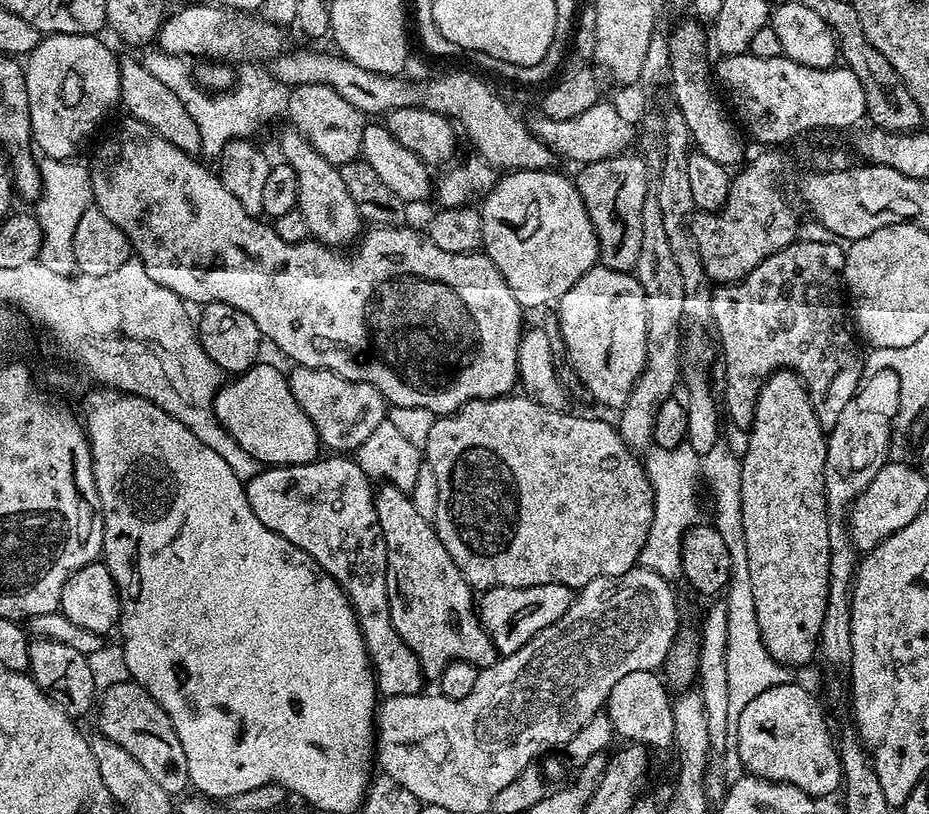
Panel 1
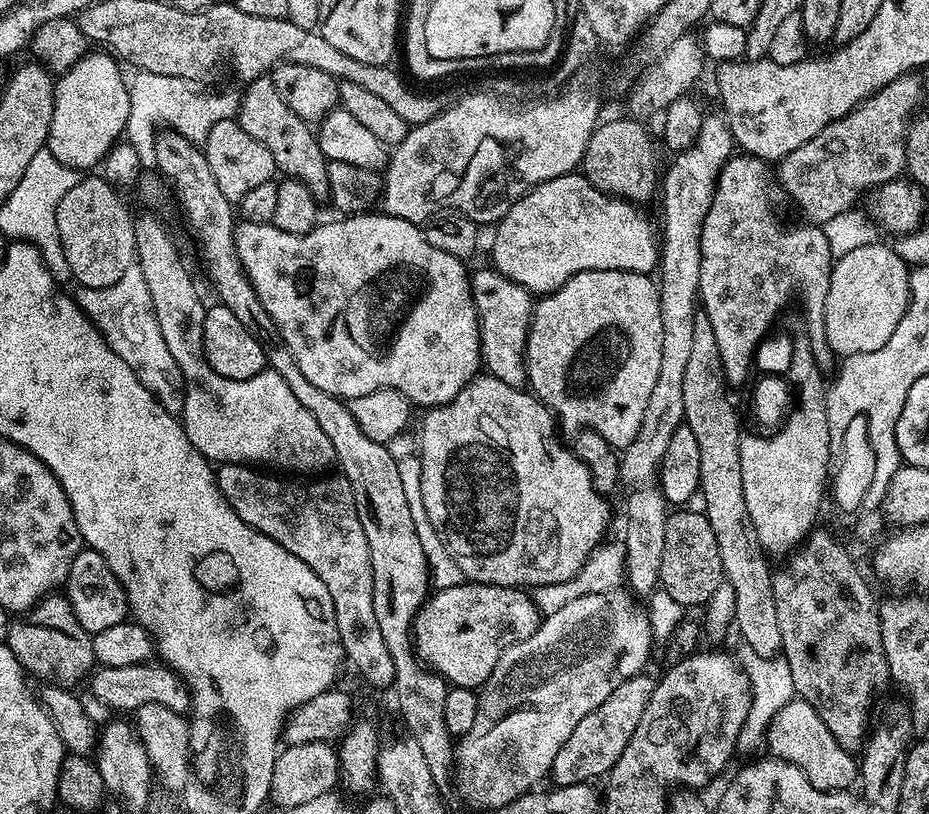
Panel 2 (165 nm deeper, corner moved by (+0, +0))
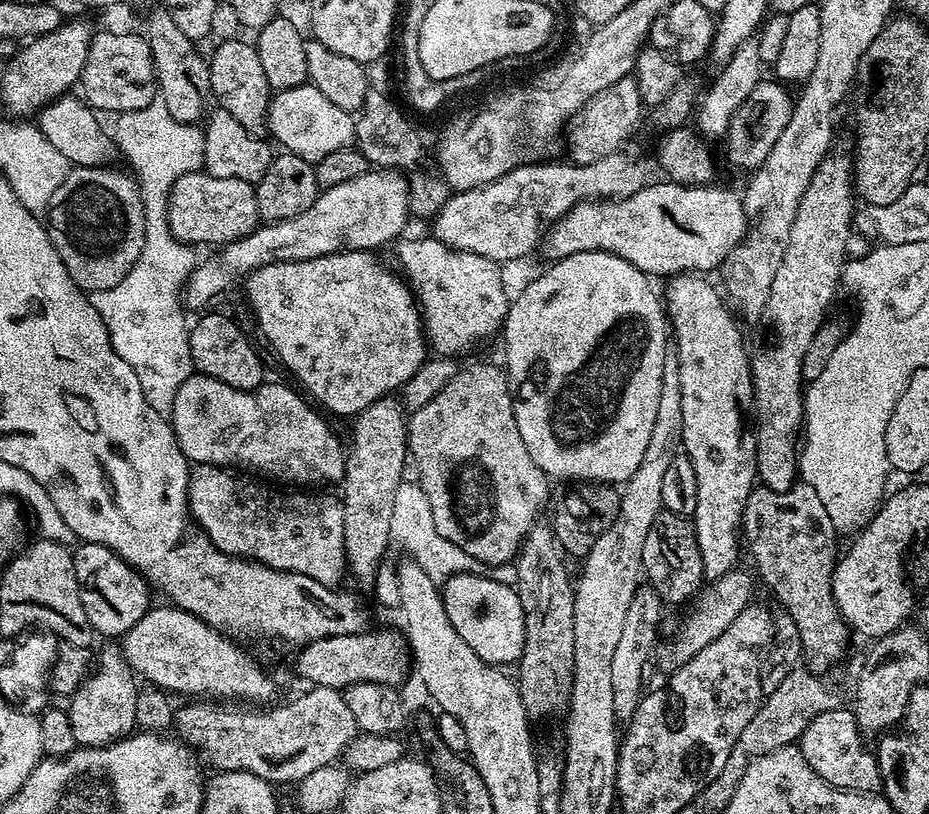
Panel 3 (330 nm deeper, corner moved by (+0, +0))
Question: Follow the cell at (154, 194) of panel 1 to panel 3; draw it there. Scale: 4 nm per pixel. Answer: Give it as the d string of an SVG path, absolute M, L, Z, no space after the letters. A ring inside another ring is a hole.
M375 251L335 252L318 258L274 262L246 277L248 304L273 354L321 409L329 408L336 416L355 418L374 401L395 393L395 388L403 389L426 359L424 326L412 290L376 256Z

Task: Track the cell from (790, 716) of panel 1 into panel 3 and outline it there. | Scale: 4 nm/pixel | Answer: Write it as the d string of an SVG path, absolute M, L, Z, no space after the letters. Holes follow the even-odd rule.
M841 706L831 708L829 712L818 714L810 726L800 735L798 747L802 758L810 762L810 770L818 774L830 786L841 788L847 792L866 792L876 794L881 791L880 767L875 755L867 748L865 737L860 734L855 711Z

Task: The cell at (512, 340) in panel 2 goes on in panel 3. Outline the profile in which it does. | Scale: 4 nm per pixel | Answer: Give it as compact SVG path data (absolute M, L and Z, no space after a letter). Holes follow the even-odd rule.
M428 234L421 240L403 240L395 245L399 271L412 290L422 317L424 335L437 357L460 358L479 340L488 340L503 329L510 296L504 293L501 265L497 261L482 258L482 254L447 248Z

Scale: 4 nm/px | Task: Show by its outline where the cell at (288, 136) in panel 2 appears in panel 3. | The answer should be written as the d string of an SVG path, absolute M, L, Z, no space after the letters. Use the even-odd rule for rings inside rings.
M224 40L208 61L208 87L211 95L216 96L216 104L225 108L246 130L257 134L263 133L266 128L266 113L270 99L270 89L266 82L266 74L262 71L262 61L258 59L255 43L244 40Z

